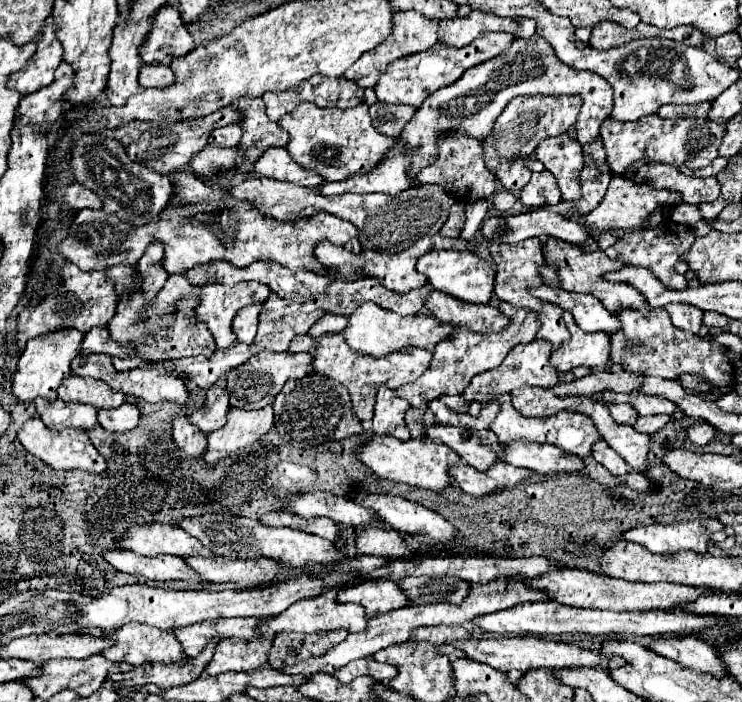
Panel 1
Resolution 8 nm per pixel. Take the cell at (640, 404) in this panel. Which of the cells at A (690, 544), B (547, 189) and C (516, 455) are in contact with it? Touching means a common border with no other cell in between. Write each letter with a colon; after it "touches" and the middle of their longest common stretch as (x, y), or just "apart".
A: apart
B: apart
C: apart

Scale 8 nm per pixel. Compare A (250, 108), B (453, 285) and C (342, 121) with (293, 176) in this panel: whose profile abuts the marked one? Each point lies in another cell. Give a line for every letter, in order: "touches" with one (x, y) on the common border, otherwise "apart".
A: touches (262, 154)
B: apart
C: touches (303, 166)

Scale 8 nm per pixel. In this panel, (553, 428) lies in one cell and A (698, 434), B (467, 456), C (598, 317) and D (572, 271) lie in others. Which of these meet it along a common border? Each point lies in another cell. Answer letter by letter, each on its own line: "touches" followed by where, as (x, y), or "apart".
A: apart
B: touches (497, 437)
C: apart
D: apart

